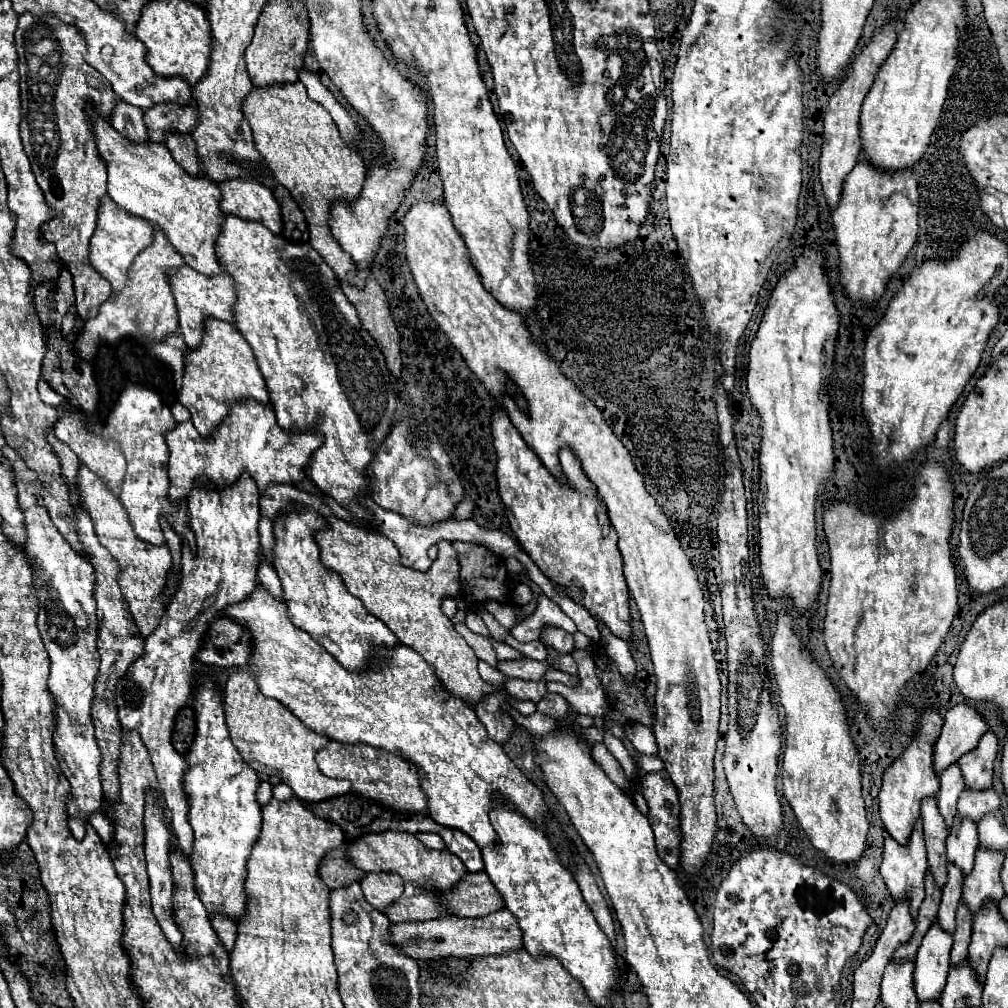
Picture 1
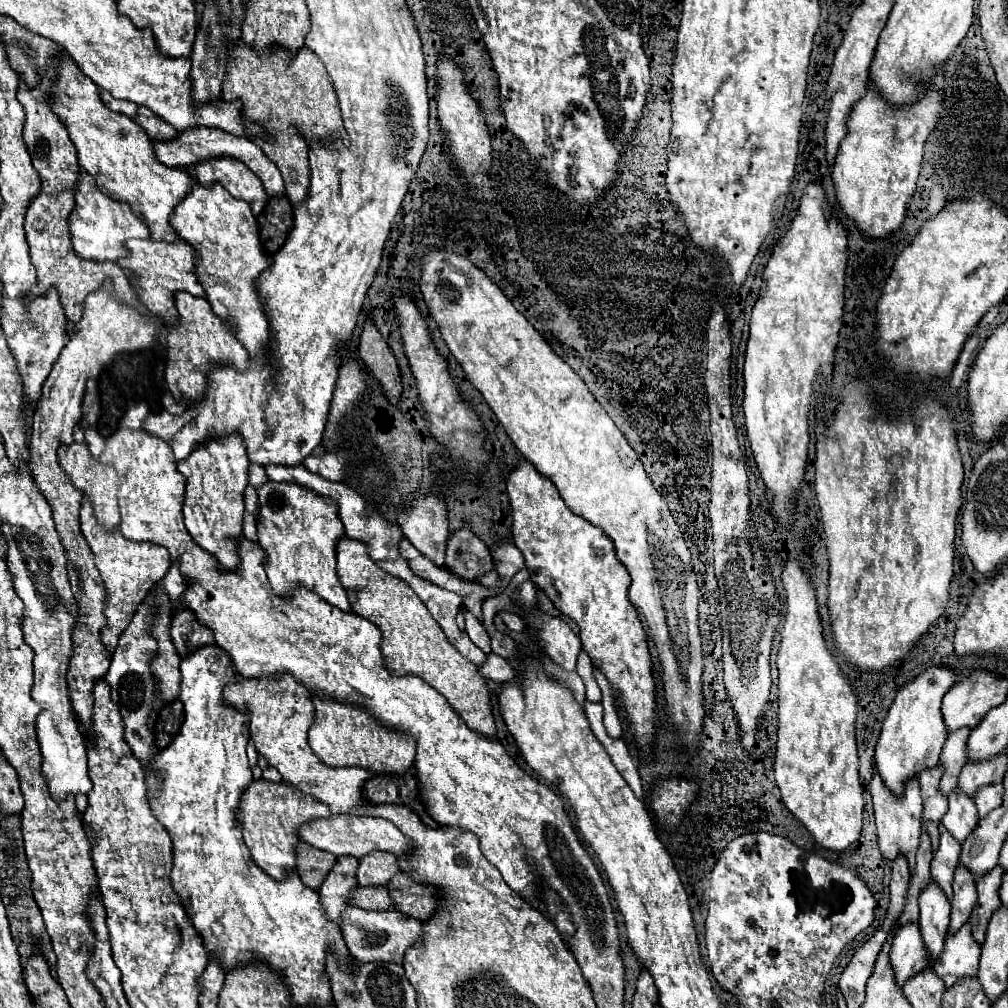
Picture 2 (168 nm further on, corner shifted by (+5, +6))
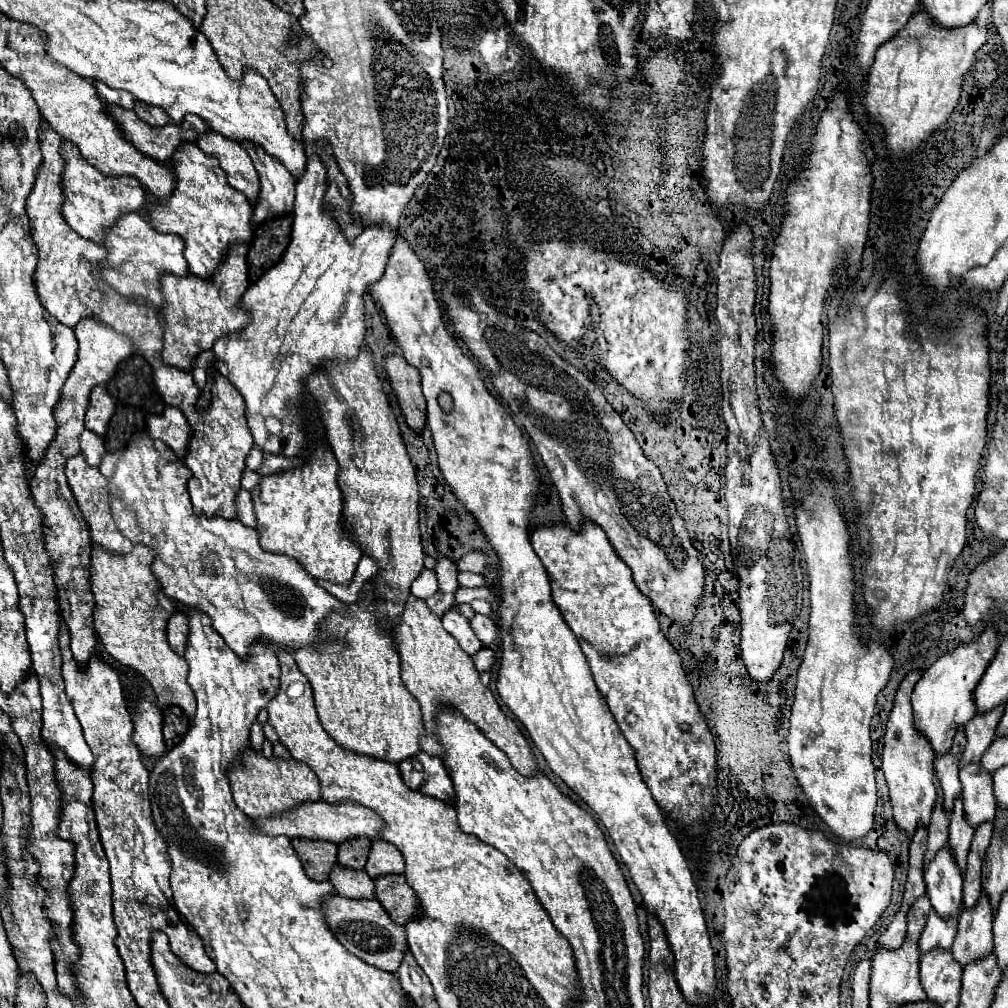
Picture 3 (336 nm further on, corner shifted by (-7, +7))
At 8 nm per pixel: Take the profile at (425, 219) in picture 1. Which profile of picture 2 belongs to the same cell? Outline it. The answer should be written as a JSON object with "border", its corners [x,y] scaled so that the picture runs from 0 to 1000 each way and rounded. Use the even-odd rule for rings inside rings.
{"border":[[[427,246],[423,256],[421,256],[421,264],[419,264],[419,276],[417,276],[417,290],[421,294],[421,300],[423,304],[427,306],[427,312],[429,315],[433,317],[437,329],[438,329],[438,335],[442,337],[446,349],[450,351],[450,355],[456,359],[456,363],[460,365],[464,377],[476,387],[476,391],[480,393],[480,397],[484,399],[484,403],[490,407],[490,411],[494,413],[496,421],[502,425],[504,433],[508,435],[508,438],[512,440],[512,444],[518,448],[518,452],[530,460],[530,464],[548,476],[548,480],[554,484],[556,492],[560,494],[560,498],[565,502],[565,506],[573,512],[577,512],[579,516],[583,516],[585,520],[593,522],[609,540],[609,546],[611,546],[611,554],[621,562],[623,569],[627,571],[627,579],[625,579],[625,597],[635,605],[639,607],[639,613],[645,621],[645,627],[647,627],[647,633],[651,637],[651,643],[653,643],[653,649],[655,649],[655,657],[657,657],[657,675],[659,675],[659,685],[661,685],[661,708],[665,712],[665,716],[671,720],[671,726],[677,730],[677,734],[683,738],[683,740],[690,740],[692,734],[694,734],[694,726],[696,726],[696,718],[698,718],[698,700],[696,700],[696,647],[694,647],[694,627],[692,627],[692,581],[690,581],[690,569],[688,569],[688,563],[687,563],[687,556],[685,556],[685,546],[677,534],[677,528],[673,526],[673,520],[669,518],[661,498],[657,496],[657,492],[653,490],[653,486],[647,482],[645,474],[641,472],[637,460],[633,458],[633,452],[631,448],[627,446],[627,442],[621,438],[621,435],[617,433],[617,429],[611,425],[611,421],[607,419],[607,415],[597,407],[597,403],[591,399],[591,395],[585,391],[583,383],[577,379],[577,375],[567,369],[567,365],[558,359],[556,353],[550,351],[550,347],[542,341],[542,337],[532,329],[532,325],[508,304],[508,300],[498,292],[498,288],[494,288],[494,284],[490,284],[490,280],[484,278],[484,274],[480,274],[478,268],[474,268],[464,256],[456,254],[456,252],[450,252],[450,250],[442,250],[442,248],[435,248],[435,246]]]}

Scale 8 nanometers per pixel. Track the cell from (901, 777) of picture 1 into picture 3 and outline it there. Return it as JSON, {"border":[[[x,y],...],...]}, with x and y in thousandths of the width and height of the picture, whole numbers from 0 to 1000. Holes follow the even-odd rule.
{"border":[[[980,622],[968,636],[960,640],[948,642],[944,648],[935,650],[923,664],[913,672],[905,688],[905,703],[907,703],[907,719],[913,729],[917,729],[929,749],[938,749],[944,741],[944,733],[950,723],[954,723],[966,709],[964,686],[966,680],[974,674],[980,658],[988,648],[988,626]]]}

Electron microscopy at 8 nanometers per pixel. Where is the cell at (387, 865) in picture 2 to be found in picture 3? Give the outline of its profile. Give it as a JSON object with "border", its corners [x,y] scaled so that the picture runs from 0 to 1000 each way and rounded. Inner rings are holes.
{"border":[[[373,832],[367,842],[363,866],[369,872],[379,870],[379,868],[397,868],[401,866],[401,850],[389,836],[381,832]]]}

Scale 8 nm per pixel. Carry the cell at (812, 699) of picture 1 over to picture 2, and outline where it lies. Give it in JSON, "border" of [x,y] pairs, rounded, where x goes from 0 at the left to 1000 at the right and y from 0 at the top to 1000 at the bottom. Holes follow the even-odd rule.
{"border":[[[782,556],[776,567],[776,577],[782,593],[782,609],[776,619],[774,649],[772,649],[772,736],[768,768],[770,778],[776,786],[776,796],[780,802],[806,825],[810,835],[821,843],[839,843],[845,835],[853,831],[855,823],[855,802],[857,802],[857,782],[851,774],[851,746],[849,746],[849,706],[851,692],[849,687],[835,667],[833,659],[825,651],[817,635],[817,623],[812,609],[810,585],[804,571],[790,556]]]}

